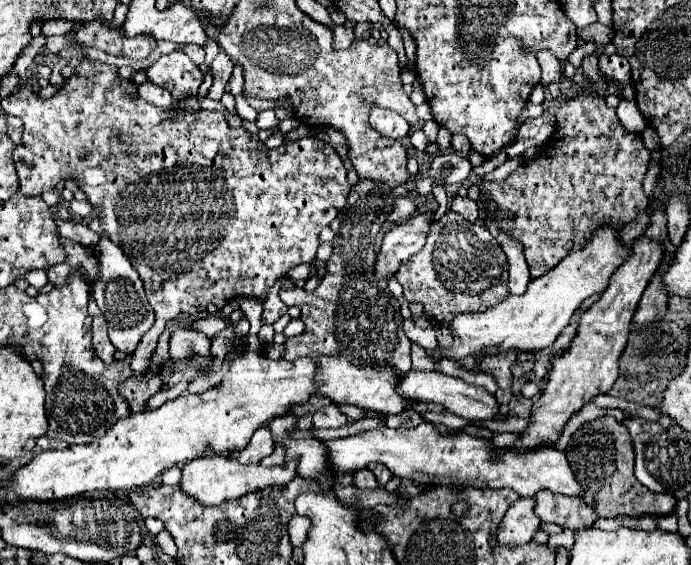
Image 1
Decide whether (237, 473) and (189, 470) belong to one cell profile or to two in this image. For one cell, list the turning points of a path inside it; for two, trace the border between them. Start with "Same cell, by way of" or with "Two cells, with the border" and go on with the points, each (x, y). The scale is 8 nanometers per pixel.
Same cell, by way of (210, 488)

